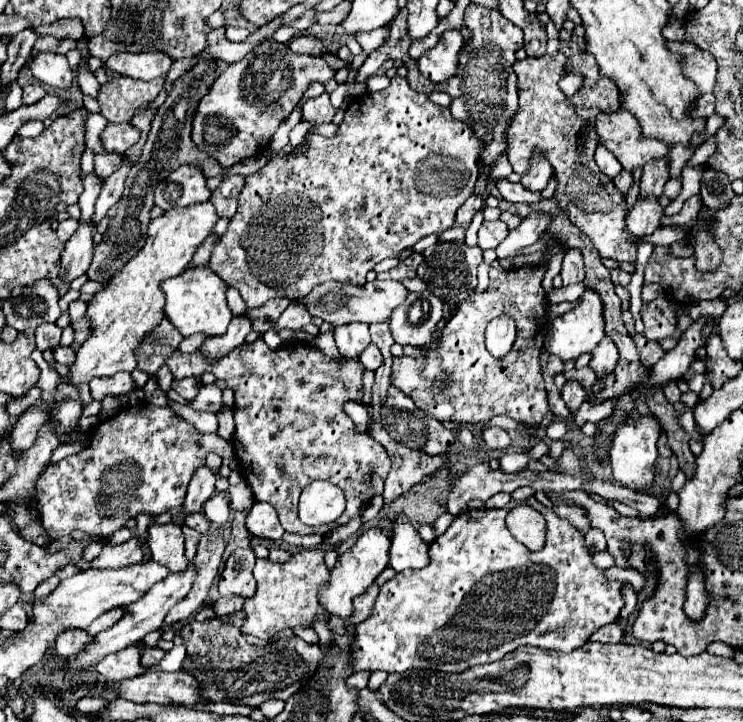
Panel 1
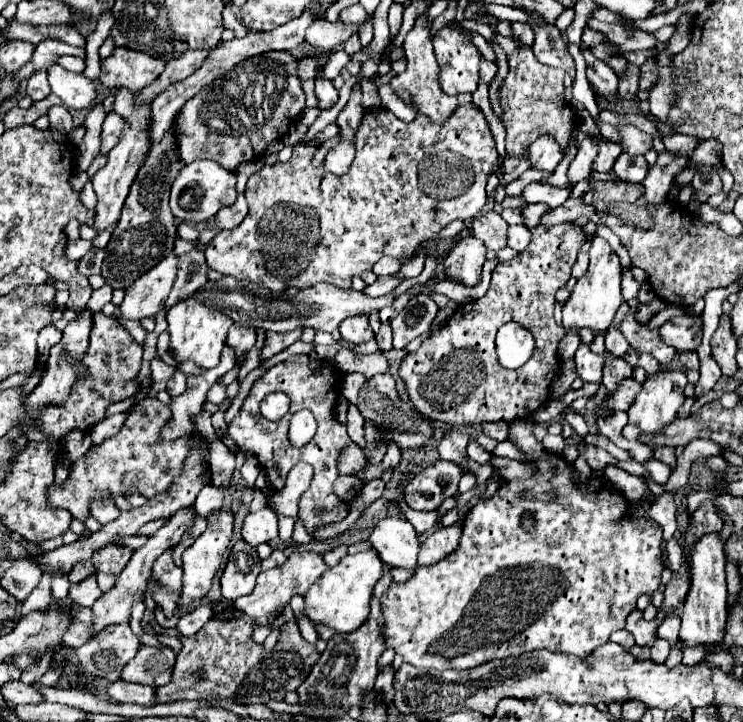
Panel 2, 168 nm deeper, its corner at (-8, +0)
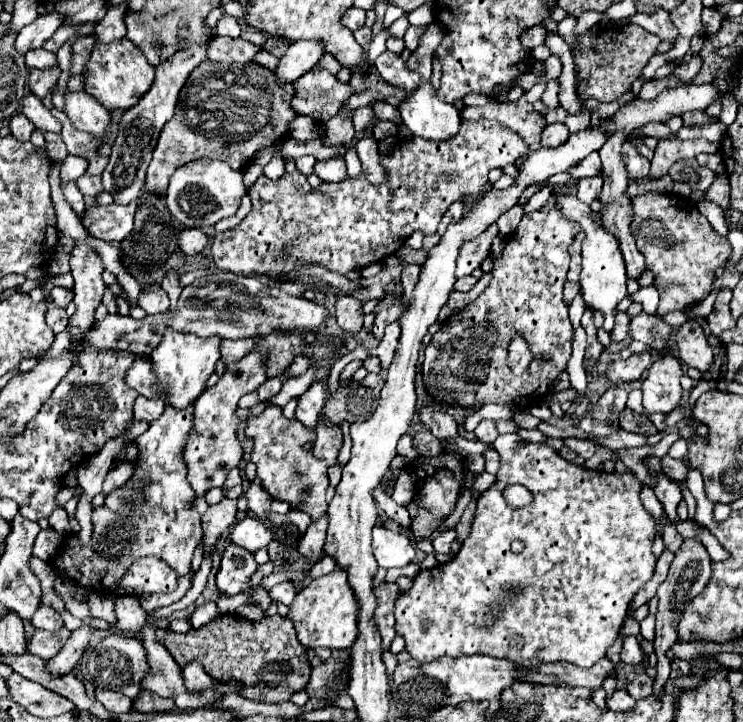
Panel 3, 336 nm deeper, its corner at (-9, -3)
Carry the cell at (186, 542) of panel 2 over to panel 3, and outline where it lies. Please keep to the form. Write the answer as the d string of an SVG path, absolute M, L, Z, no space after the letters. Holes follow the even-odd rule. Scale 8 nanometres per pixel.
M166 404L164 414L150 422L150 428L138 436L136 444L140 456L130 482L108 494L104 506L92 512L94 532L90 544L80 544L76 534L64 538L52 564L76 580L78 586L108 594L130 564L142 556L162 558L178 576L188 574L192 554L202 540L200 514L190 508L194 492L186 480L186 464L182 456L182 448L194 428L192 420L192 404L186 410L170 408L170 404Z

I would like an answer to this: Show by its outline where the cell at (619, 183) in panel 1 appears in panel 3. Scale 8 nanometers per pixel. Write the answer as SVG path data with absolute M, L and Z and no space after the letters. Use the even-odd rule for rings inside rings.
M624 142L624 146L622 146L622 160L626 164L626 170L628 170L630 178L644 178L644 176L648 176L650 160L644 158L642 154L638 154L636 148L630 142Z

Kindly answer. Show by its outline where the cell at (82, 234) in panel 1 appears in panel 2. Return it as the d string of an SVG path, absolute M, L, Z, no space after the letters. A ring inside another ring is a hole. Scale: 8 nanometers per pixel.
M119 89L115 95L115 105L113 111L117 115L123 117L123 121L127 123L127 127L121 133L121 141L113 147L113 151L109 153L109 161L105 165L105 169L101 169L93 179L93 189L99 197L97 201L97 217L95 217L95 229L103 231L113 227L119 221L121 209L123 209L123 201L129 195L129 187L133 185L141 165L145 163L149 149L151 149L151 137L149 137L149 125L151 125L151 101L139 101L133 93L129 93L127 89Z

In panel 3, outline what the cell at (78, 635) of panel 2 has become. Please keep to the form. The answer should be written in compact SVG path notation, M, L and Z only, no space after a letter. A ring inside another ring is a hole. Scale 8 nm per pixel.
M38 630L34 632L34 642L30 642L28 652L34 656L40 656L44 660L50 660L62 650L62 644L70 638L70 630L60 630L60 632L48 632L48 630Z

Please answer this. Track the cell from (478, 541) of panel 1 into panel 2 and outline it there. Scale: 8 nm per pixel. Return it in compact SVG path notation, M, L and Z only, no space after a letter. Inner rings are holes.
M519 419L509 427L509 437L507 441L511 441L517 449L521 449L525 453L525 465L535 467L537 469L537 477L529 483L503 483L497 493L489 499L479 499L479 503L475 507L471 507L471 511L467 513L467 517L463 519L463 535L459 541L459 547L445 557L439 563L427 565L427 567L419 567L417 573L405 581L405 583L393 583L387 593L381 597L381 609L383 609L383 617L385 617L385 643L389 649L395 649L395 653L399 653L405 663L411 663L423 671L443 671L443 669L467 669L473 665L481 665L487 663L491 659L505 659L505 657L517 657L521 653L527 651L535 651L535 649L547 649L553 653L569 653L575 657L587 657L591 655L597 647L605 645L609 641L609 635L613 631L619 631L625 627L625 619L627 615L637 607L637 599L643 593L653 593L659 585L661 585L661 525L647 519L647 517L637 517L631 509L629 509L629 501L625 499L625 495L611 483L607 481L603 475L601 477L589 477L585 481L577 479L577 473L573 469L571 463L567 463L561 455L557 453L549 453L533 435L533 423L527 419ZM519 491L533 491L535 495L539 493L555 493L555 499L549 503L543 503L539 499L533 501L521 501L517 499ZM523 515L531 515L533 517L533 527L531 531L525 529L521 525L521 517Z

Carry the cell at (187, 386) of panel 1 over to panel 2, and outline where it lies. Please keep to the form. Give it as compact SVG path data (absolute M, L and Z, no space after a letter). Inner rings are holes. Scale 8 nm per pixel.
M179 369L173 373L173 377L167 381L167 393L177 397L179 393L185 391L185 373L181 373Z

